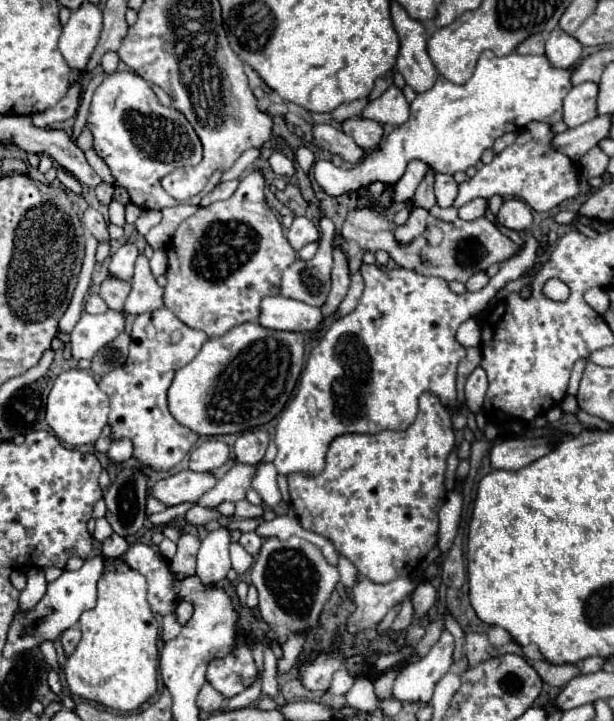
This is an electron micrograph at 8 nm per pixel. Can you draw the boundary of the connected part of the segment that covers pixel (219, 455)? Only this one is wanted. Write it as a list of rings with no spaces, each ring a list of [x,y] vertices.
[[[207,440],[191,452],[189,468],[195,472],[213,472],[229,460],[229,446],[219,440]]]

